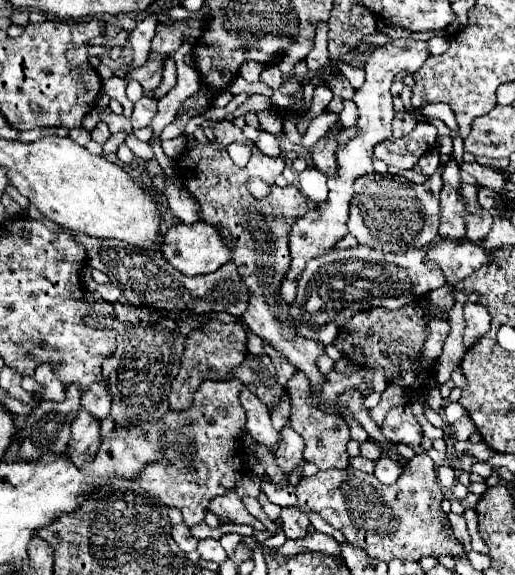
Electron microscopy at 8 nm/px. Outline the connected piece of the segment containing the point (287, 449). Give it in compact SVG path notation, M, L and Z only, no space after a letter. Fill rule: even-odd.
M285 426L281 430L281 434L283 434L283 442L277 450L277 460L279 460L279 470L287 472L287 476L289 476L297 468L297 464L303 460L305 442L299 434L293 432L291 426Z

